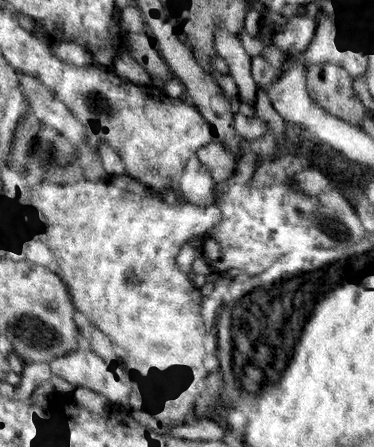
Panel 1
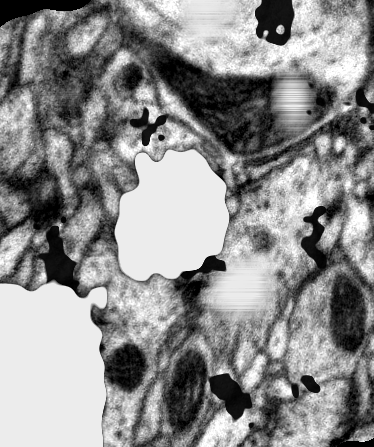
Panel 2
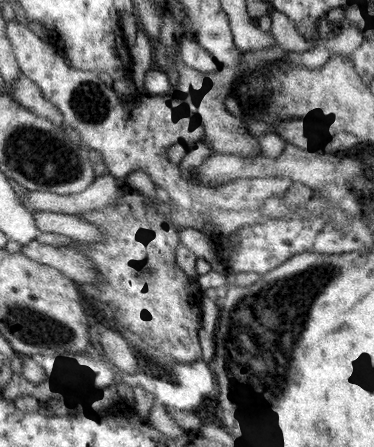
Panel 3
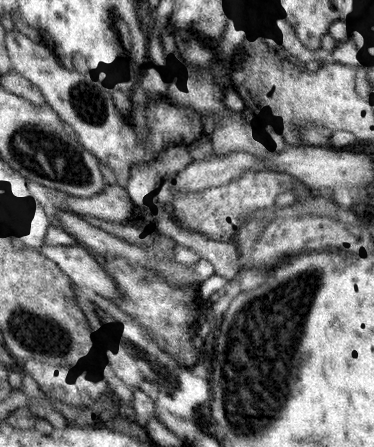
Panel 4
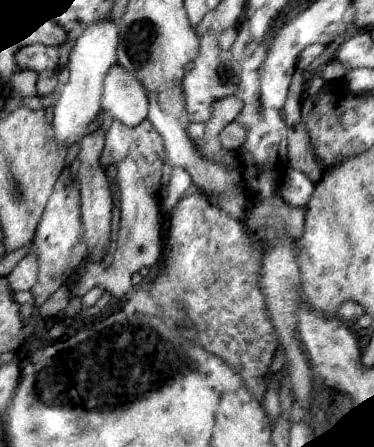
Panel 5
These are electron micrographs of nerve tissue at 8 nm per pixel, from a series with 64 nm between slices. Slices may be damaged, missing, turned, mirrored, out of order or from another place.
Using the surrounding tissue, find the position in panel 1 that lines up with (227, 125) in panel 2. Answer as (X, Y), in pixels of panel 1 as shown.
(271, 299)

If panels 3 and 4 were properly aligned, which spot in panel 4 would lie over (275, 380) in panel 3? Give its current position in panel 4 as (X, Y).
(272, 390)

